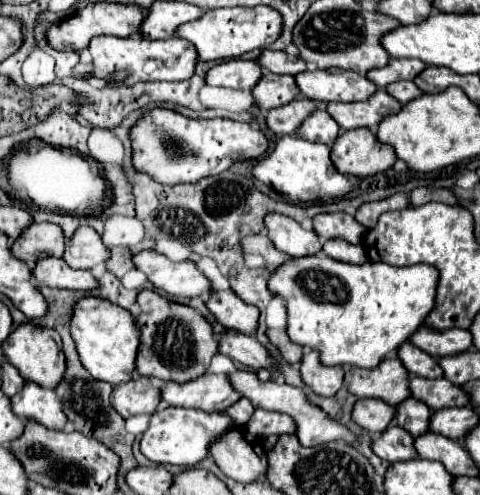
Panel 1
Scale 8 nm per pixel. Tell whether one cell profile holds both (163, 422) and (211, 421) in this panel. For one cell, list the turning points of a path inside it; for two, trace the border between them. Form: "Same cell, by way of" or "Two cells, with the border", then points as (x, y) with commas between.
Same cell, by way of (189, 423)

